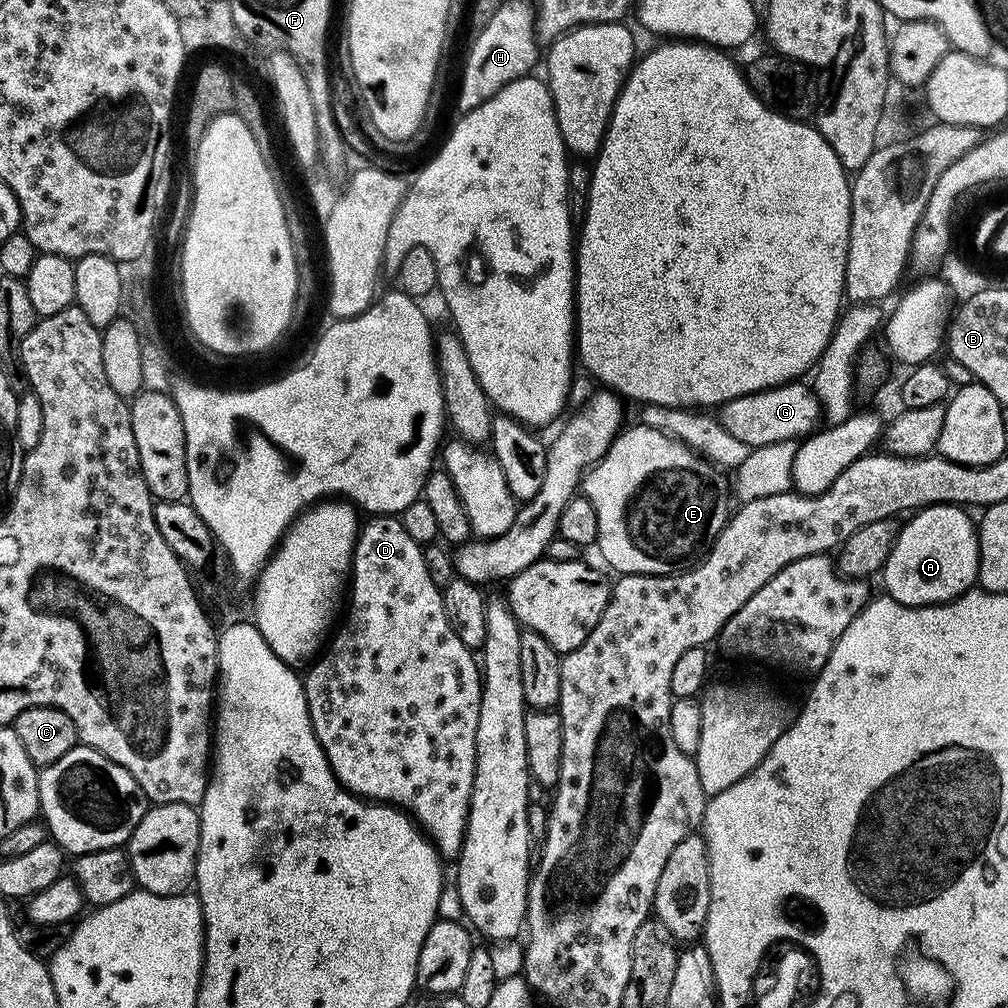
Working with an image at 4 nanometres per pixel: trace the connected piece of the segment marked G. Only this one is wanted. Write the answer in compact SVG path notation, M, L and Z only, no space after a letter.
M804 382L780 384L776 388L758 390L742 398L719 405L719 422L730 434L751 449L770 446L787 440L799 441L817 431L822 409L811 387Z

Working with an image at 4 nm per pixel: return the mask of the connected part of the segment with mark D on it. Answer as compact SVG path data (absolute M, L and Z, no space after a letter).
M376 514L371 517L372 520L363 525L360 529L360 534L356 538L356 549L352 551L352 571L350 573L350 596L352 592L352 601L348 604L348 617L344 620L344 625L340 629L335 629L334 635L331 637L330 643L323 649L322 655L311 665L312 669L308 672L308 677L303 677L302 683L304 686L304 697L308 703L308 713L310 714L310 722L312 723L312 729L314 734L318 738L318 742L322 746L322 750L326 754L328 759L328 765L332 768L332 772L336 776L336 779L358 797L373 802L379 802L382 804L390 804L393 806L399 806L407 810L414 817L417 825L430 837L433 844L436 845L437 852L445 861L452 862L457 859L464 845L464 835L466 834L466 826L468 825L468 811L470 810L470 802L468 801L472 797L472 787L474 786L474 766L476 765L476 739L478 738L478 706L480 705L480 685L482 683L482 668L478 663L477 657L474 655L473 649L467 648L462 642L462 638L458 638L458 634L454 634L454 630L450 626L450 622L446 618L446 610L444 609L444 597L441 589L434 586L434 582L430 582L430 574L426 574L426 562L424 561L424 550L422 545L418 542L414 542L414 538L410 538L410 534L406 534L406 526L402 526L402 522L399 518L392 514Z

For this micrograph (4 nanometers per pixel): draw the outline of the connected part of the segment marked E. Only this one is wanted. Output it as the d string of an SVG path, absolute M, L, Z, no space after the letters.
M640 422L637 428L625 427L617 436L616 440L606 450L606 454L593 468L584 473L582 481L583 495L594 506L594 514L598 514L598 534L596 535L595 547L600 548L600 556L616 571L616 574L631 574L634 576L673 576L675 572L687 572L693 564L704 559L708 549L718 538L718 534L728 525L730 507L728 508L728 496L730 500L730 480L719 467L716 467L703 456L692 451L675 437L656 428L649 428L647 423Z

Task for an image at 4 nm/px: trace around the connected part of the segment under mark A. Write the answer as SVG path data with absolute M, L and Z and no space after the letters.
M935 504L929 508L913 511L905 524L899 525L896 541L882 569L883 591L907 608L924 608L928 604L946 604L957 600L977 583L978 574L978 528L967 516L963 507L954 504Z

